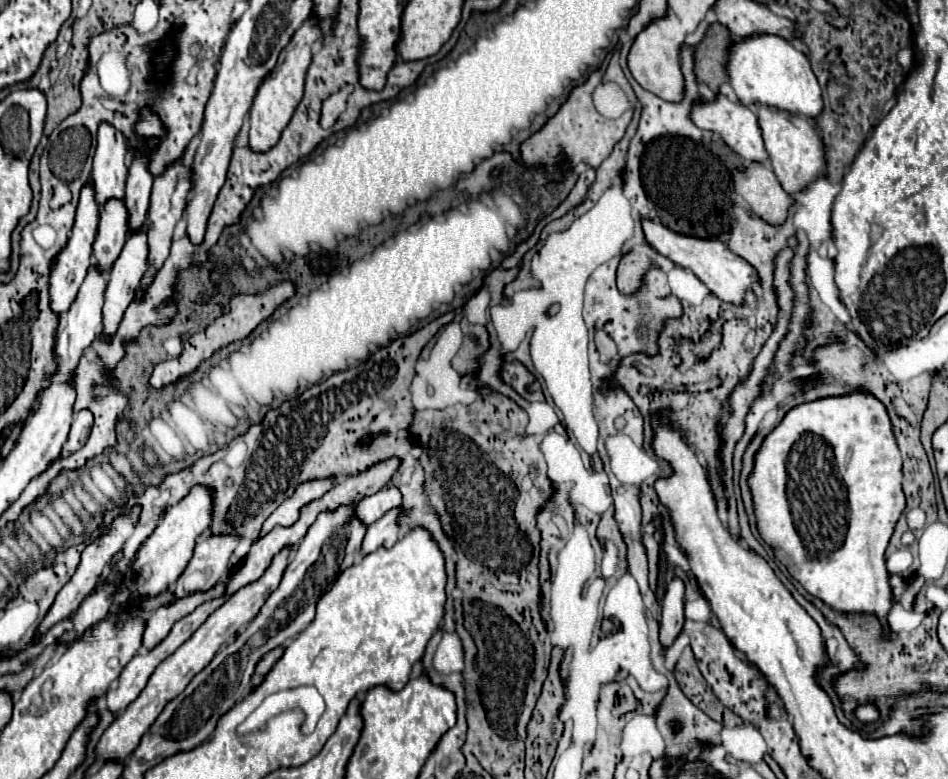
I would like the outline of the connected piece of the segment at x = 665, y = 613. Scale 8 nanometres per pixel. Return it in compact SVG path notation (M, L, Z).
M673 577L661 605L661 639L665 647L673 645L683 627L683 605L685 605L683 595L685 583L679 577Z

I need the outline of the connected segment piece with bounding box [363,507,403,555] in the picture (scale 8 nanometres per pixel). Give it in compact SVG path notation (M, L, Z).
M393 507L379 521L369 525L367 535L363 539L363 555L375 553L381 545L383 547L393 547L399 541L399 537L401 537L399 515L401 513L403 513L401 507Z

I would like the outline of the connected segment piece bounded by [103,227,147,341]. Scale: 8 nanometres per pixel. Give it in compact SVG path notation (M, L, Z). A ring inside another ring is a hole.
M143 227L143 231L139 231L139 235L127 237L125 247L109 273L109 283L105 289L105 305L103 305L103 335L107 341L111 341L111 335L119 329L119 323L121 323L129 303L135 297L143 271L147 271L147 227Z

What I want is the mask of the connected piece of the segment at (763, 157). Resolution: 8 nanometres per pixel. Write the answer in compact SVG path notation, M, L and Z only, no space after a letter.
M717 95L715 101L705 101L705 103L695 105L693 119L695 119L695 123L699 123L699 127L719 133L723 137L723 141L737 155L741 155L747 163L769 163L769 153L763 143L763 133L761 133L759 121L757 121L757 113L753 113L749 107L737 105L737 103L729 101L725 95Z

